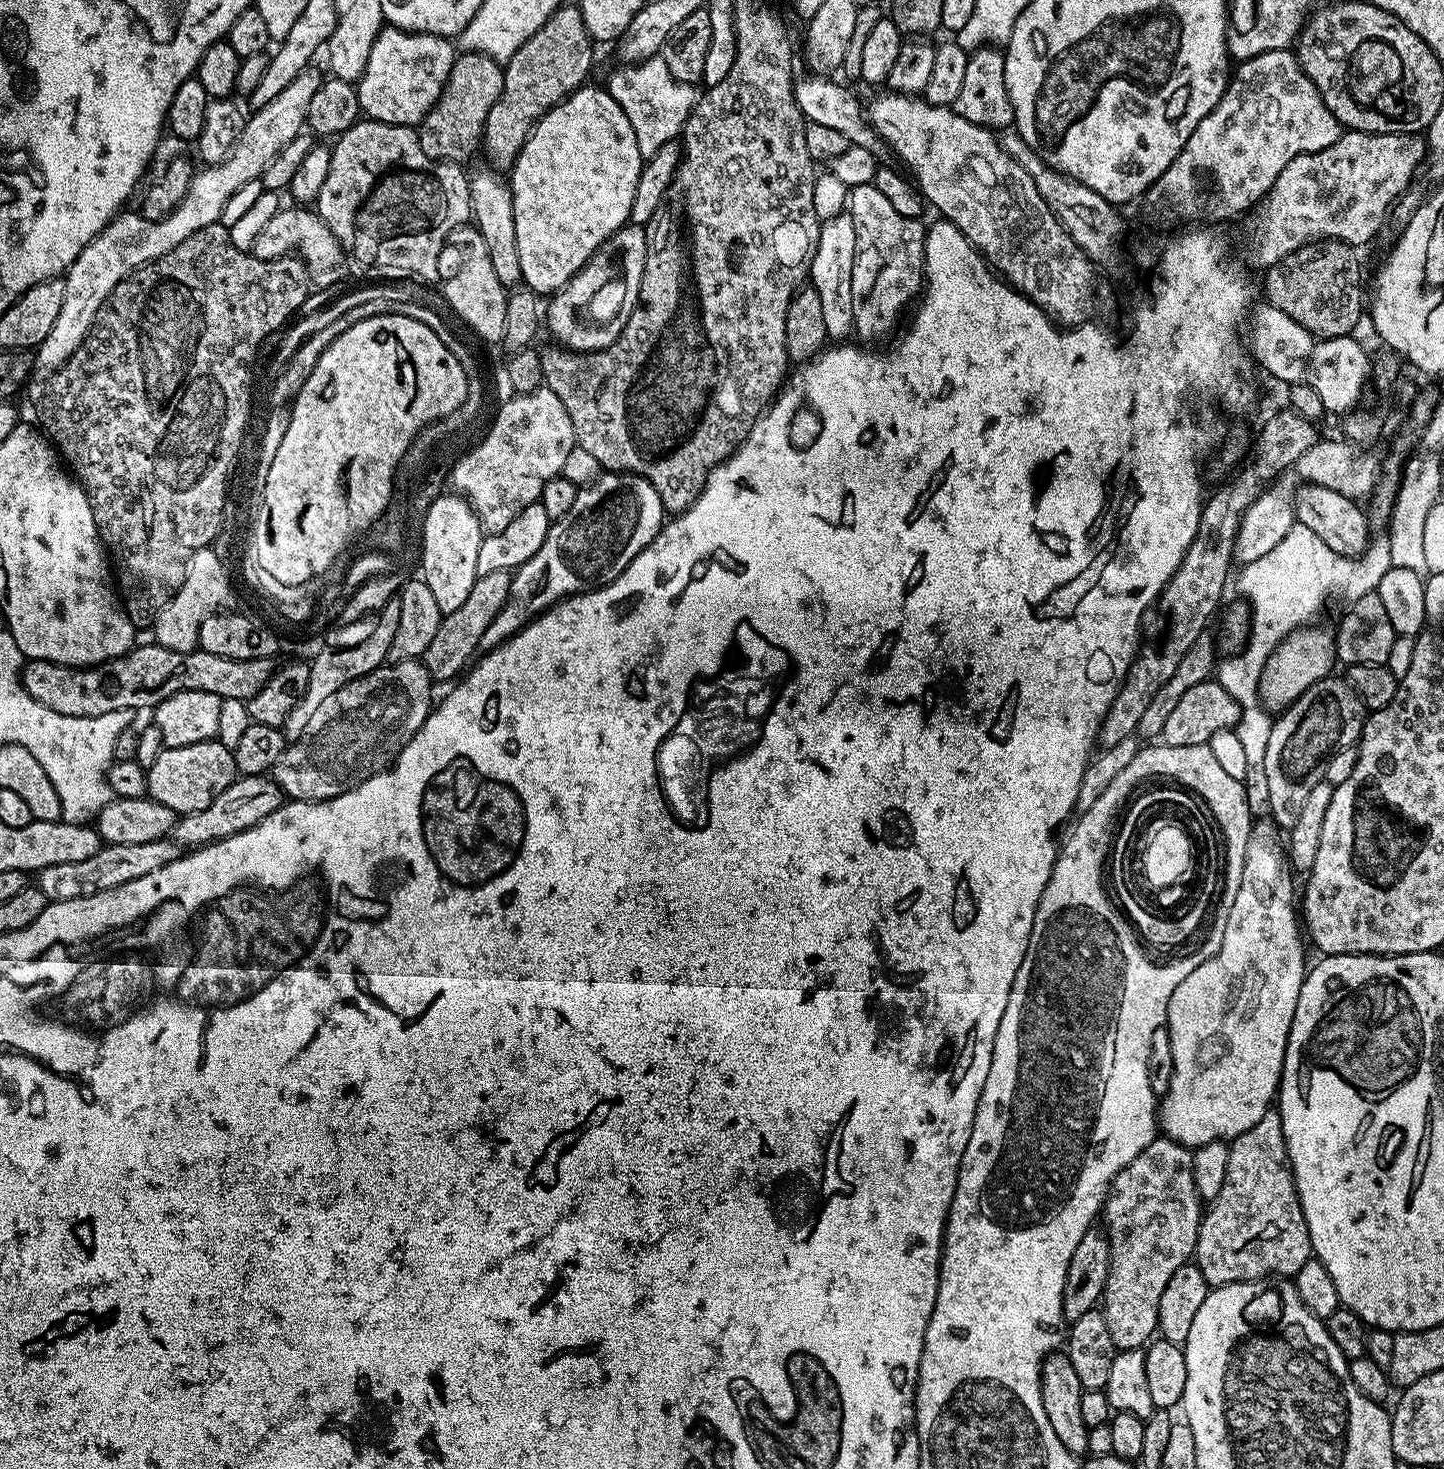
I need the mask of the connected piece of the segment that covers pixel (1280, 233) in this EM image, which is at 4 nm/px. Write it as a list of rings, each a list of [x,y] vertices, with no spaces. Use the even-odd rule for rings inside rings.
[[[1345,131],[1326,150],[1307,152],[1290,161],[1278,174],[1278,178],[1264,199],[1255,209],[1252,229],[1248,232],[1247,259],[1267,270],[1274,267],[1282,258],[1294,254],[1302,246],[1315,240],[1340,240],[1343,244],[1361,246],[1368,244],[1380,232],[1384,219],[1389,219],[1392,205],[1396,199],[1413,183],[1416,171],[1421,171],[1426,160],[1426,140],[1423,135],[1414,132],[1391,132],[1374,134],[1373,132]]]

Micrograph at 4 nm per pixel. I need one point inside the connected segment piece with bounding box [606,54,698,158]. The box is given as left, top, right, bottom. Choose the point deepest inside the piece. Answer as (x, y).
(658, 106)

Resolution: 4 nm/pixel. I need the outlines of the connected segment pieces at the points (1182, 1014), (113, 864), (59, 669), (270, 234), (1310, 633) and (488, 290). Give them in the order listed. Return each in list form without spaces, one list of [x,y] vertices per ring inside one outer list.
[[[1260,818],[1252,825],[1252,833],[1250,834],[1250,842],[1246,842],[1246,858],[1244,859],[1244,866],[1242,870],[1242,882],[1238,884],[1238,895],[1234,898],[1234,906],[1230,906],[1228,911],[1228,917],[1226,918],[1226,930],[1224,931],[1224,941],[1222,946],[1218,950],[1218,954],[1214,954],[1214,958],[1210,958],[1206,962],[1202,962],[1202,966],[1198,966],[1198,970],[1190,970],[1190,974],[1186,974],[1182,978],[1182,982],[1178,982],[1178,986],[1174,990],[1174,994],[1170,998],[1168,1003],[1168,1018],[1166,1021],[1166,1027],[1168,1029],[1168,1037],[1170,1038],[1170,1046],[1172,1047],[1172,1057],[1174,1058],[1174,1070],[1172,1071],[1172,1077],[1170,1078],[1170,1086],[1166,1090],[1166,1094],[1159,1101],[1158,1104],[1158,1128],[1161,1133],[1167,1139],[1183,1144],[1185,1148],[1191,1148],[1193,1150],[1206,1146],[1210,1142],[1215,1140],[1222,1140],[1225,1142],[1231,1142],[1236,1137],[1246,1134],[1246,1130],[1250,1130],[1250,1126],[1254,1126],[1254,1122],[1258,1122],[1258,1118],[1262,1118],[1262,1114],[1266,1114],[1273,1107],[1274,1101],[1277,1099],[1280,1091],[1280,1075],[1284,1069],[1284,1059],[1286,1058],[1286,1046],[1288,1045],[1288,1039],[1290,1038],[1290,1026],[1294,1022],[1294,1010],[1298,1006],[1298,994],[1302,990],[1304,985],[1304,977],[1306,975],[1306,963],[1304,964],[1304,944],[1306,948],[1306,940],[1302,935],[1302,924],[1298,919],[1298,896],[1292,893],[1292,879],[1294,879],[1294,873],[1291,864],[1288,863],[1288,853],[1286,851],[1285,841],[1282,839],[1281,829],[1268,818]]]
[[[171,838],[138,842],[138,846],[104,844],[94,854],[90,854],[90,858],[82,858],[82,862],[62,862],[62,866],[46,866],[38,873],[38,886],[50,902],[93,896],[99,892],[114,890],[126,882],[134,882],[134,878],[154,874],[154,870],[162,870],[162,866],[174,862],[181,854],[181,845]]]
[[[155,642],[142,644],[133,646],[125,656],[86,668],[29,659],[20,673],[20,681],[30,698],[42,702],[42,706],[50,706],[50,710],[70,718],[94,718],[110,714],[110,710],[152,710],[170,698],[170,694],[178,694],[182,690],[206,690],[210,694],[218,694],[221,700],[247,702],[266,684],[274,671],[273,661],[269,658],[235,660],[218,658],[218,654],[199,650],[166,650]]]
[[[304,206],[281,207],[270,223],[259,231],[258,238],[254,238],[254,244],[250,249],[251,255],[263,260],[276,260],[279,256],[286,256],[292,253],[304,261],[308,271],[309,281],[320,288],[328,288],[336,284],[348,272],[349,257],[344,248],[334,238],[330,226],[315,211]]]
[[[1305,626],[1291,632],[1270,654],[1260,679],[1260,701],[1269,713],[1279,714],[1290,707],[1310,686],[1325,679],[1337,663],[1336,638],[1331,631],[1317,626]]]
[[[465,226],[455,228],[450,237],[451,247],[464,248],[464,257],[460,260],[460,265],[456,268],[456,273],[444,284],[444,300],[456,311],[456,316],[473,332],[476,336],[481,336],[488,344],[499,345],[506,334],[506,302],[508,292],[498,282],[498,277],[494,274],[494,266],[490,262],[490,253],[486,251],[486,242],[482,242],[482,234],[475,226]]]

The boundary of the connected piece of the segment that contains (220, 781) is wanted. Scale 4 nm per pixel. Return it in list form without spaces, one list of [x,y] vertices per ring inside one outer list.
[[[218,739],[194,742],[194,746],[165,747],[158,758],[154,758],[154,766],[146,771],[148,796],[154,802],[162,802],[162,806],[170,806],[177,814],[206,810],[206,806],[210,806],[210,802],[214,802],[214,798],[238,776],[232,750],[222,746]]]

